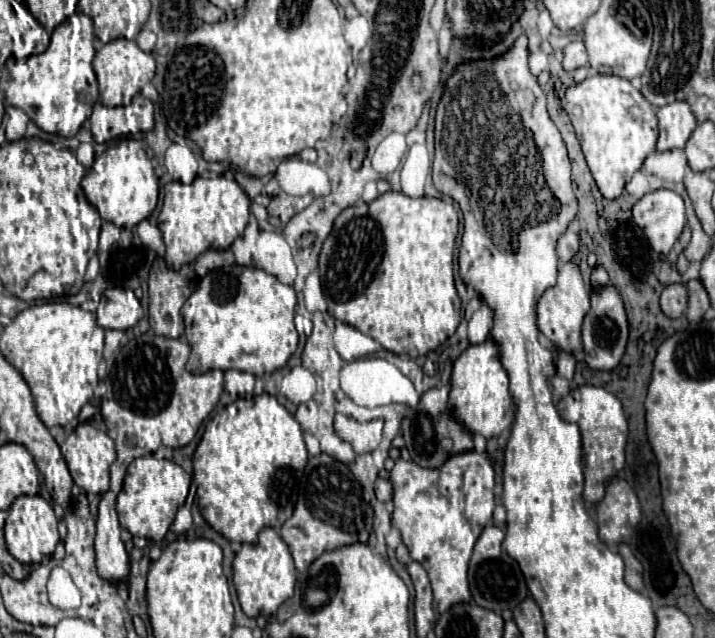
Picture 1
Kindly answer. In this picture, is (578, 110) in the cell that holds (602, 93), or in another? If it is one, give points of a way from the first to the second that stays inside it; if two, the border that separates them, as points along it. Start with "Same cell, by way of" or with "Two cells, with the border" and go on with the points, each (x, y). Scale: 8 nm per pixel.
Same cell, by way of (581, 120), (578, 111)

